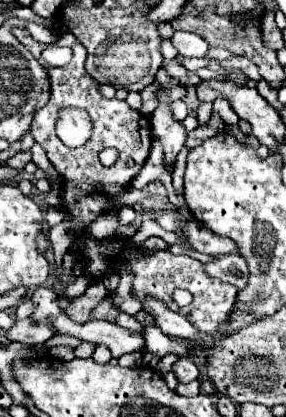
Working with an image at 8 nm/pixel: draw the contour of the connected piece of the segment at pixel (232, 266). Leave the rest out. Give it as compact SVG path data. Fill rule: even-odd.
M240 254L216 256L216 262L206 264L206 272L210 272L214 278L228 282L240 290L248 284L248 266Z

